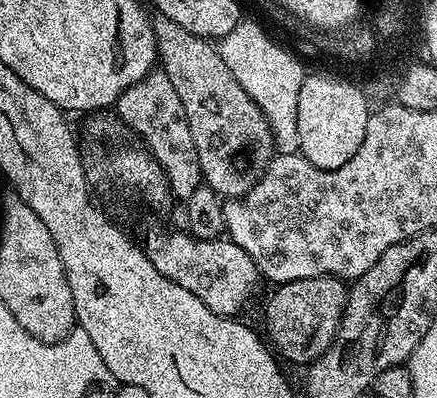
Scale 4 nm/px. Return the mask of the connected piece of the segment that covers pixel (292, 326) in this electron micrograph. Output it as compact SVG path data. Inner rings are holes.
M314 276L306 280L279 283L273 290L276 291L269 296L268 303L264 306L264 326L268 329L267 341L285 363L315 362L324 355L326 348L330 348L340 327L349 291L345 279Z

